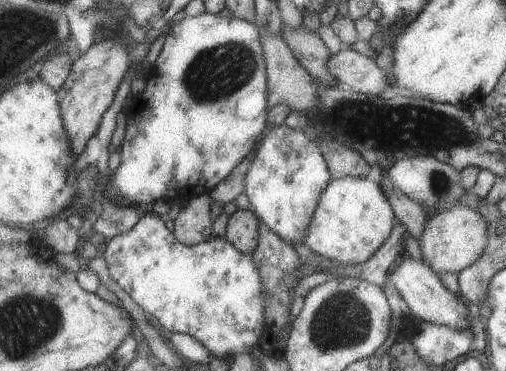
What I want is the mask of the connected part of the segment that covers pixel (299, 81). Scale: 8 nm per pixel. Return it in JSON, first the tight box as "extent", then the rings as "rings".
{"extent":[257,28,318,116],"rings":[[[257,28],[260,32],[260,41],[266,66],[267,98],[265,98],[265,101],[268,108],[287,104],[287,106],[290,106],[290,111],[305,111],[307,116],[308,108],[314,105],[318,84],[312,82],[310,74],[297,62],[297,59],[282,39],[281,34],[272,35],[267,29]]]}

